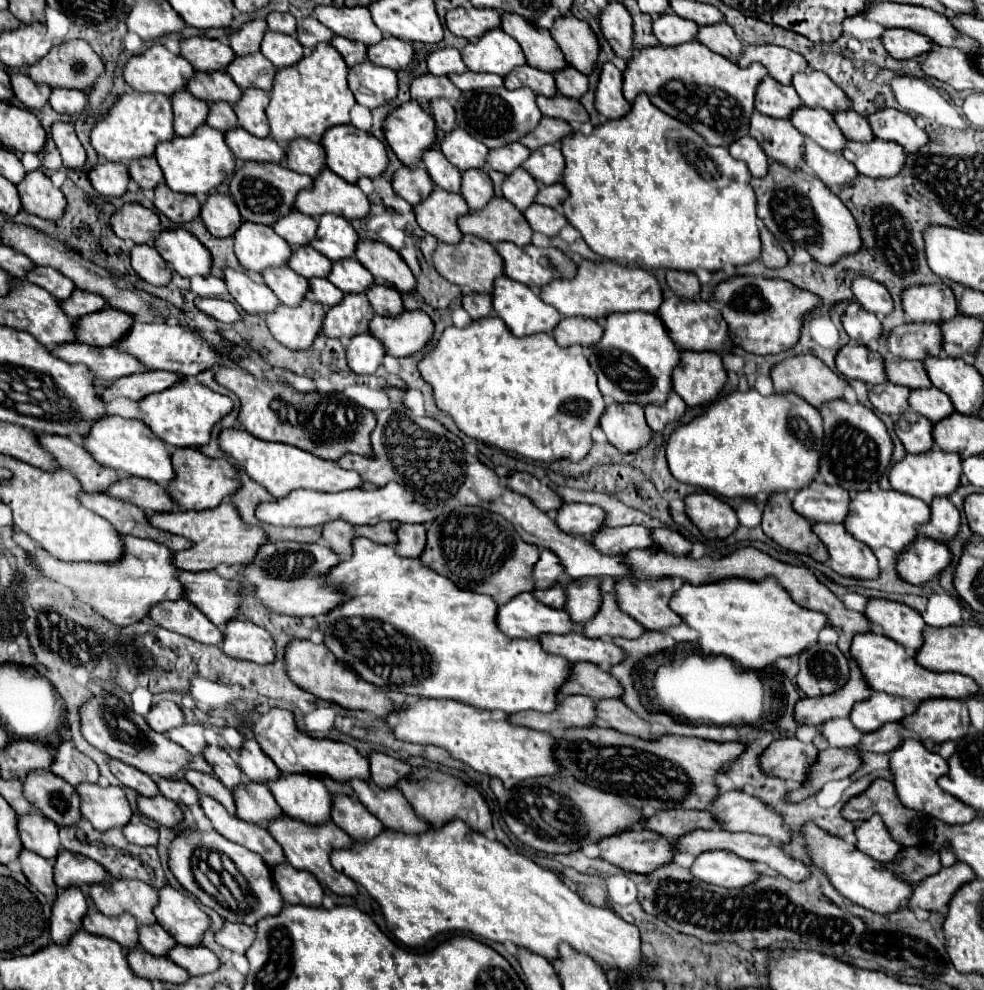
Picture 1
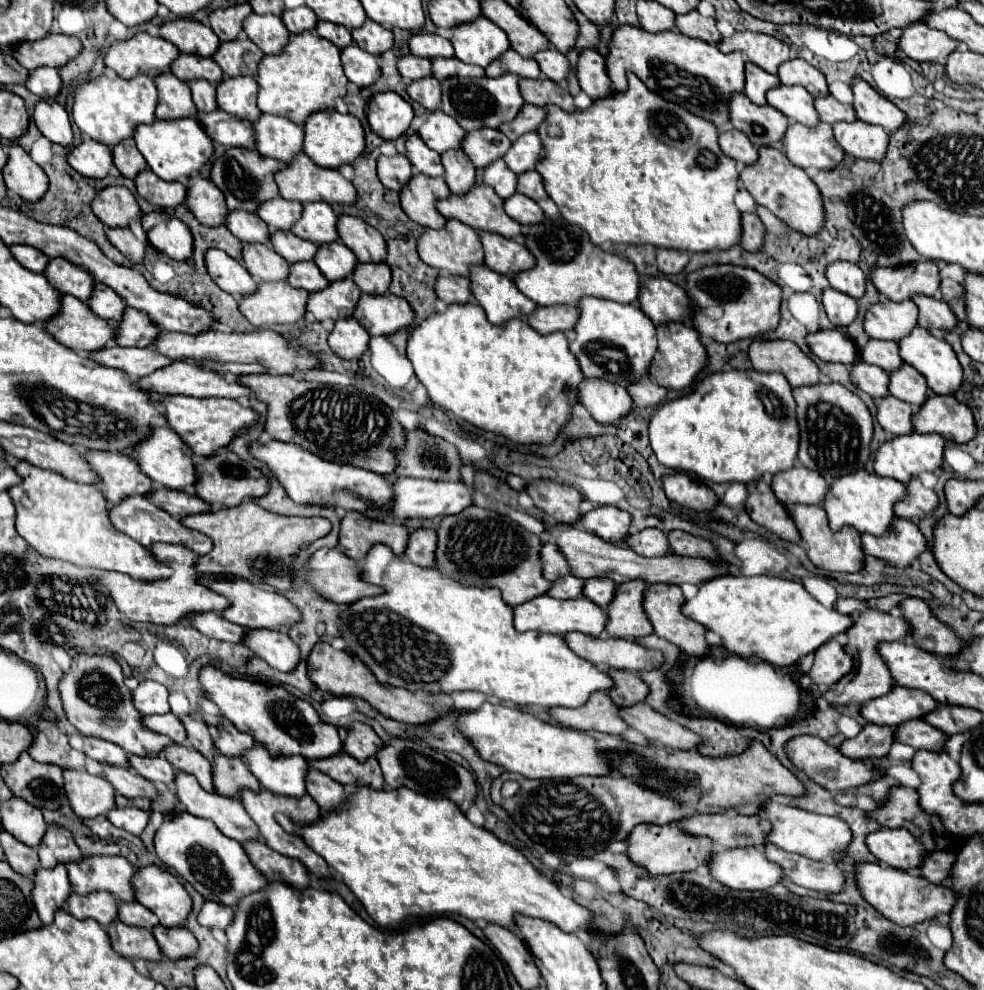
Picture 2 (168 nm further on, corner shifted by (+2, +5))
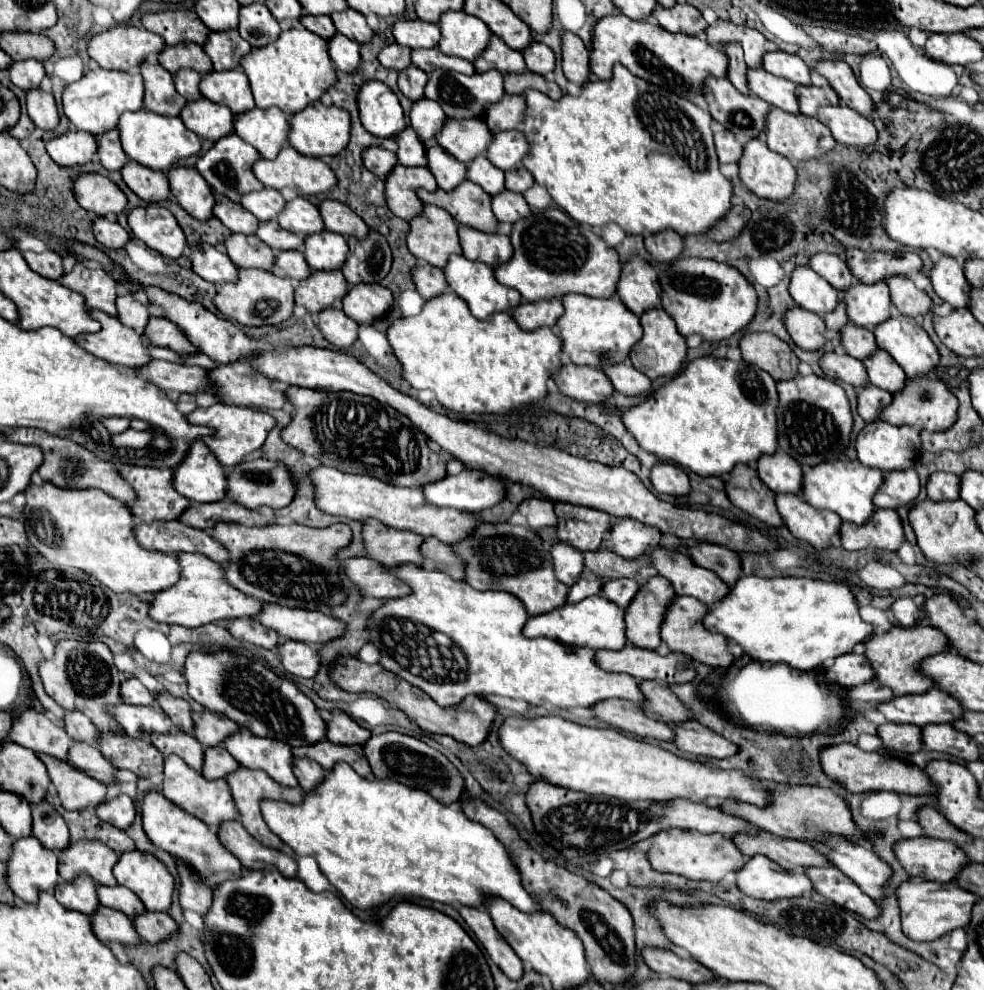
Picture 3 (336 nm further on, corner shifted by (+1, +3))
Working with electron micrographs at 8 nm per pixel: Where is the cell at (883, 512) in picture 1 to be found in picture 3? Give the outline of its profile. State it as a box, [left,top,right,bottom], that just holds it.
[801,461,883,523]

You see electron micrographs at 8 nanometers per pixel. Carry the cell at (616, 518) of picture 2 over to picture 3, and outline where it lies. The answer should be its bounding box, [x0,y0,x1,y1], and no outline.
[603,519,661,559]

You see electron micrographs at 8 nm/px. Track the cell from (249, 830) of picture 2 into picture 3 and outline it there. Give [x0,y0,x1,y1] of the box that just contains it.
[161,755,235,829]

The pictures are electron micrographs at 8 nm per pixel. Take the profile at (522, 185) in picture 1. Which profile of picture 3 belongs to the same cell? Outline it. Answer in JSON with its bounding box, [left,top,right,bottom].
[467,155,505,195]

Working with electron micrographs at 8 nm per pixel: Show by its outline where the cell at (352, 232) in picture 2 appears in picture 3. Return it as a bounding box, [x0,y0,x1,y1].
[317,199,369,239]

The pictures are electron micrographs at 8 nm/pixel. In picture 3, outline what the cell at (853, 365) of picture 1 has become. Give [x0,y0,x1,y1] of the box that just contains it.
[783,307,825,351]

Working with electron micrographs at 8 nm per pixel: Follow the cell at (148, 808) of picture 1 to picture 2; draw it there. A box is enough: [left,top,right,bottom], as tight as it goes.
[104,763,158,799]

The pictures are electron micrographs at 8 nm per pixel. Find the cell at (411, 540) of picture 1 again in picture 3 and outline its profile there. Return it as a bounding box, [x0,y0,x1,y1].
[421,539,465,581]

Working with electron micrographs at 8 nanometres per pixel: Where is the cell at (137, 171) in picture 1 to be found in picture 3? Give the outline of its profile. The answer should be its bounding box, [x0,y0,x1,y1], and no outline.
[97,129,129,171]

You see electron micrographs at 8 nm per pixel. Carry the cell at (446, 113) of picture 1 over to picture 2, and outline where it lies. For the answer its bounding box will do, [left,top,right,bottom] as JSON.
[408,77,442,111]

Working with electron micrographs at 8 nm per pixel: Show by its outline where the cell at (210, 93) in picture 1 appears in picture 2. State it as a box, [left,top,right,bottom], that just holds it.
[170,55,224,85]

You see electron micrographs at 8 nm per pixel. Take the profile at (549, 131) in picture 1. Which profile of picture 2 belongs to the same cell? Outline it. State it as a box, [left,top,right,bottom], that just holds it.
[502,105,546,141]

